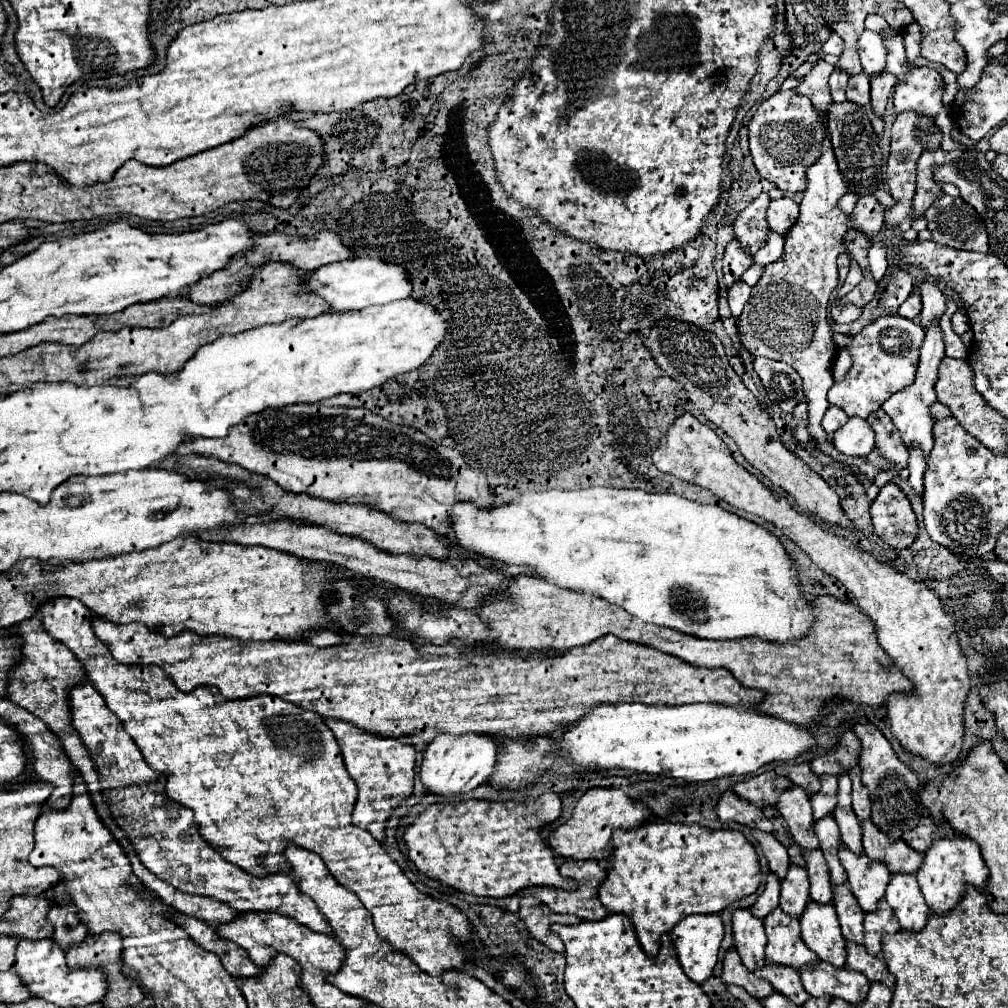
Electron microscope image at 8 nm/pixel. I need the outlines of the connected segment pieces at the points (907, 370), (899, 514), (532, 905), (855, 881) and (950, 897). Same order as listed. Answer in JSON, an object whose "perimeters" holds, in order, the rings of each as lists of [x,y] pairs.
{"perimeters":[[[[883,316],[873,324],[865,326],[857,336],[853,336],[851,346],[847,346],[847,352],[853,356],[853,368],[843,382],[837,382],[829,390],[829,402],[835,406],[829,406],[821,424],[827,436],[833,436],[833,432],[839,430],[849,420],[849,416],[867,418],[869,414],[873,414],[873,410],[879,410],[891,394],[913,384],[923,338],[923,328],[917,326],[913,320],[905,320],[901,316]]],[[[889,482],[871,504],[875,534],[893,548],[907,548],[917,536],[917,518],[905,492]]],[[[523,896],[521,898],[519,916],[527,924],[531,936],[535,940],[539,940],[541,944],[545,944],[553,952],[563,952],[563,942],[551,932],[551,924],[555,924],[555,922],[559,922],[559,924],[577,924],[577,922],[581,922],[579,916],[563,916],[563,914],[551,912],[535,896]]],[[[845,846],[839,852],[839,860],[849,876],[851,892],[855,894],[863,912],[877,910],[879,900],[885,896],[885,884],[889,884],[889,870],[885,864],[869,860],[869,856],[853,854]]],[[[965,836],[935,840],[925,854],[923,866],[917,872],[917,882],[933,914],[951,912],[957,906],[957,902],[963,898],[967,884],[973,884],[975,888],[985,888],[987,878],[989,878],[989,868],[981,858],[979,846]]]]}

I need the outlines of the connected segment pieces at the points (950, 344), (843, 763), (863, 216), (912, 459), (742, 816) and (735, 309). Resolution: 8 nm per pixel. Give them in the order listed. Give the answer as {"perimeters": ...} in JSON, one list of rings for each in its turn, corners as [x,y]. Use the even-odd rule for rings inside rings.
{"perimeters":[[[[947,300],[947,312],[943,316],[943,320],[939,322],[941,326],[941,332],[943,332],[943,342],[945,342],[945,352],[947,356],[953,356],[953,358],[965,358],[967,356],[967,346],[961,342],[961,338],[953,332],[951,328],[951,314],[957,310],[957,304],[953,300]]],[[[847,730],[841,736],[839,748],[835,752],[831,752],[829,756],[815,758],[811,762],[811,770],[817,776],[823,776],[823,774],[839,776],[839,772],[849,772],[853,766],[859,764],[859,752],[861,752],[861,744],[859,744],[855,732]]],[[[873,194],[861,196],[851,214],[851,226],[865,234],[877,234],[883,226],[883,212],[885,208],[877,202]]],[[[911,444],[909,448],[909,482],[915,488],[917,494],[923,494],[923,470],[925,470],[925,454],[917,448],[917,444]]],[[[725,792],[717,804],[717,816],[721,822],[737,822],[763,832],[773,832],[773,824],[753,804],[741,800],[733,792]]],[[[735,282],[731,288],[729,288],[729,306],[731,306],[731,312],[735,318],[739,318],[745,302],[749,300],[749,294],[751,294],[751,288],[745,284],[745,282]]]]}

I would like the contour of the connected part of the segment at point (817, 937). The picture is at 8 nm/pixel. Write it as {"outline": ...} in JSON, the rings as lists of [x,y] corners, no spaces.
{"outline":[[[807,904],[801,916],[801,938],[819,960],[833,964],[835,968],[845,966],[845,938],[833,904]]]}

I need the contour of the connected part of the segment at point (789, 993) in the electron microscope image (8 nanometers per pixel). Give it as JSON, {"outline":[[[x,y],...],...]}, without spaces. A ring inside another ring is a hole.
{"outline":[[[767,962],[761,968],[761,978],[769,980],[773,984],[775,992],[781,992],[783,996],[787,996],[789,1000],[793,1000],[799,1006],[803,1006],[811,998],[801,986],[799,972],[793,972],[793,968],[783,968],[783,966]]]}

